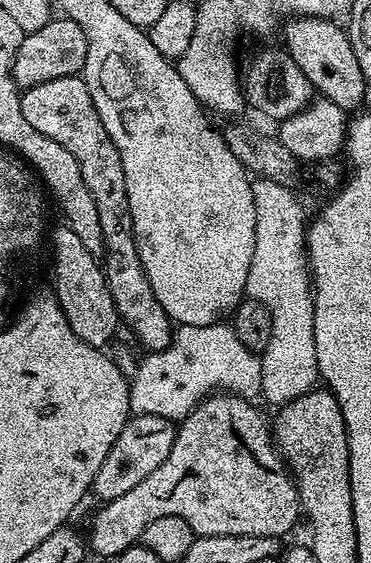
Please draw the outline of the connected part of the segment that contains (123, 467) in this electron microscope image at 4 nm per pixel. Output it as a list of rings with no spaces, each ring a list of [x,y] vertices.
[[[157,414],[132,415],[121,434],[117,434],[117,442],[113,442],[105,462],[101,462],[101,470],[97,470],[93,485],[94,495],[99,495],[103,502],[121,498],[121,494],[133,490],[133,486],[137,486],[141,478],[149,478],[149,474],[153,474],[153,470],[157,470],[157,466],[161,466],[161,462],[169,458],[176,431],[176,421],[169,418],[161,418]]]

